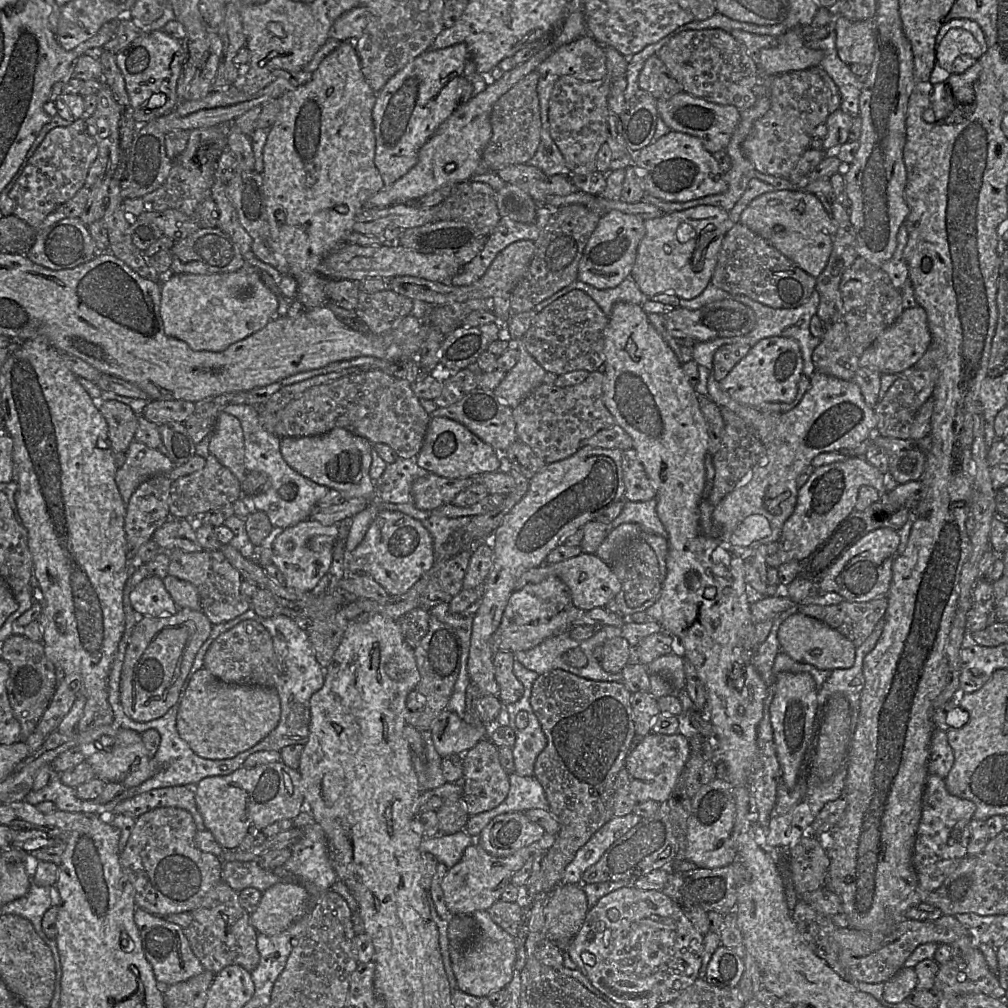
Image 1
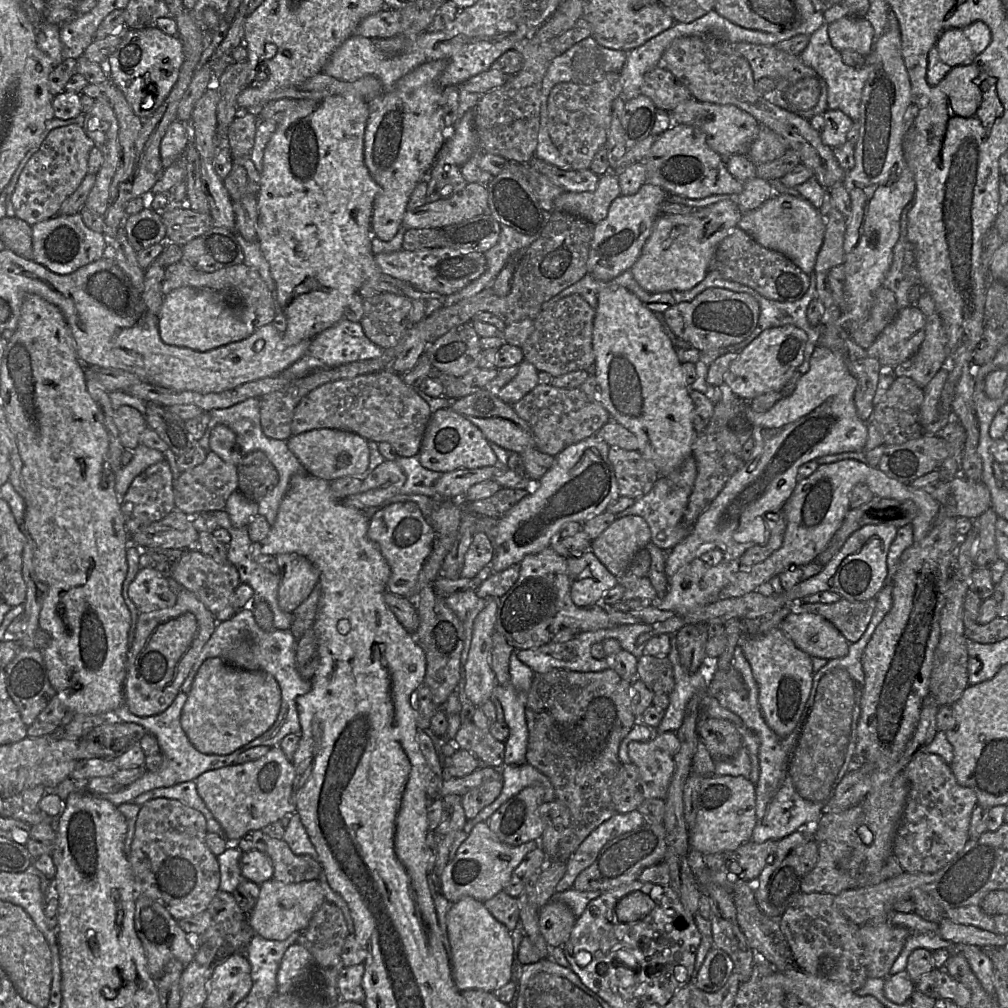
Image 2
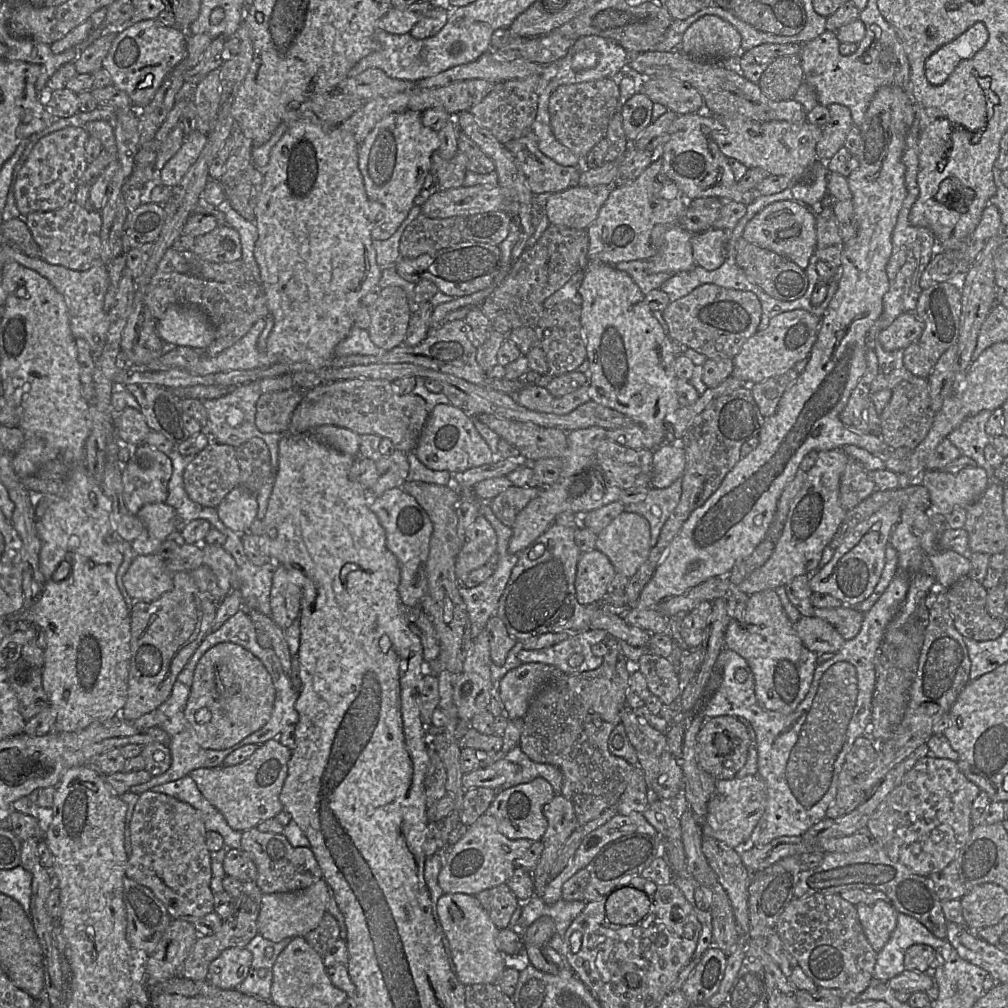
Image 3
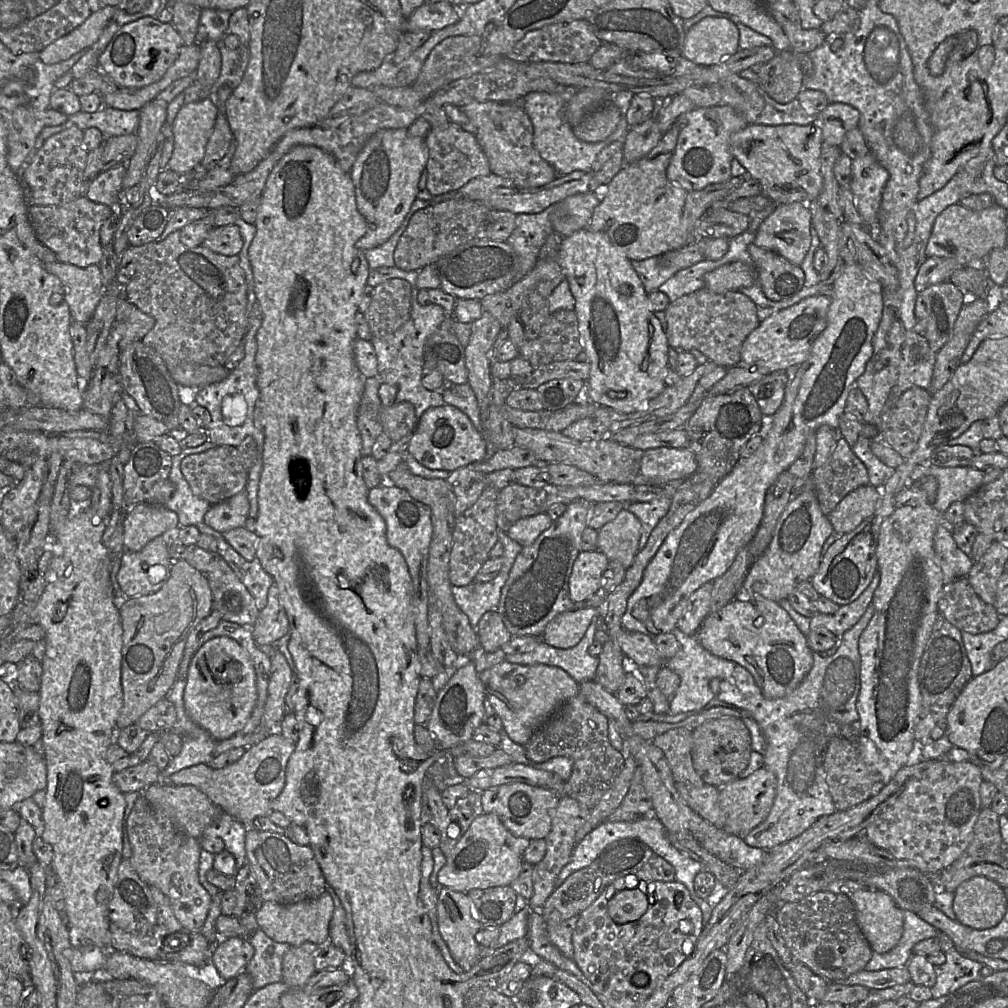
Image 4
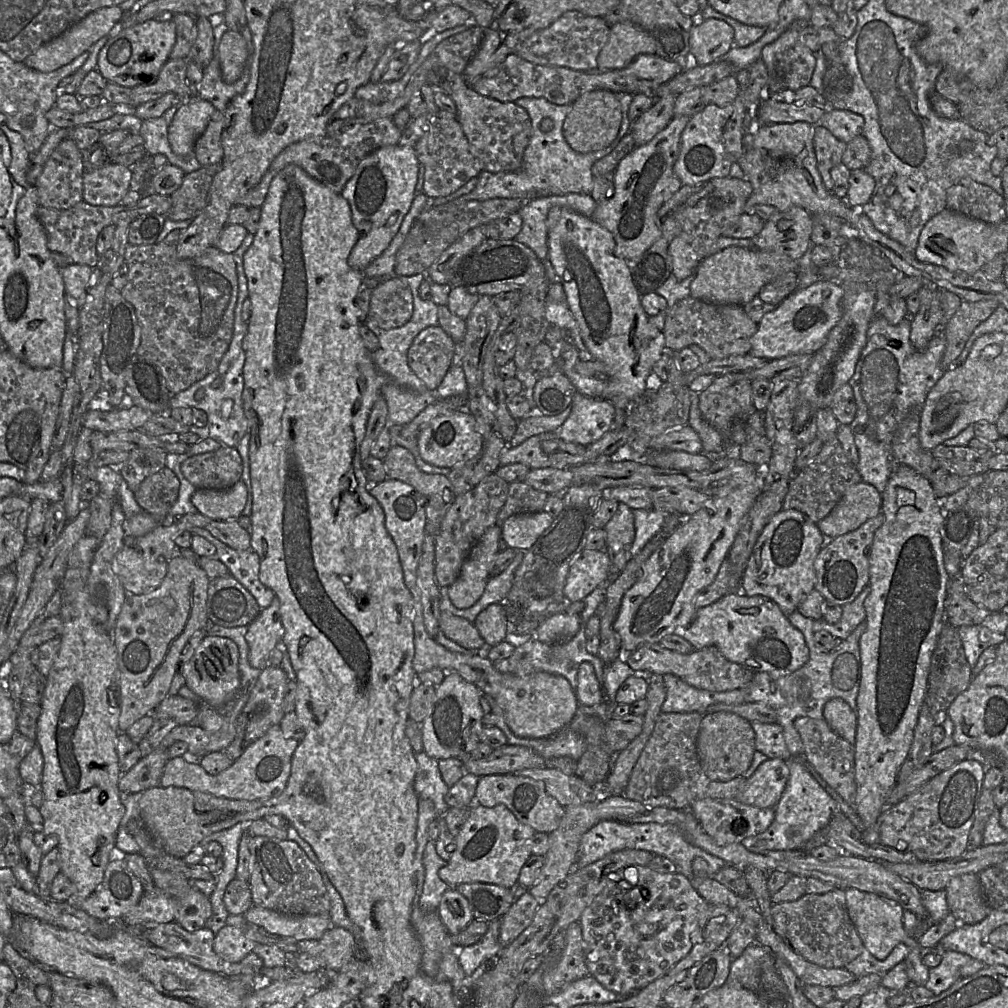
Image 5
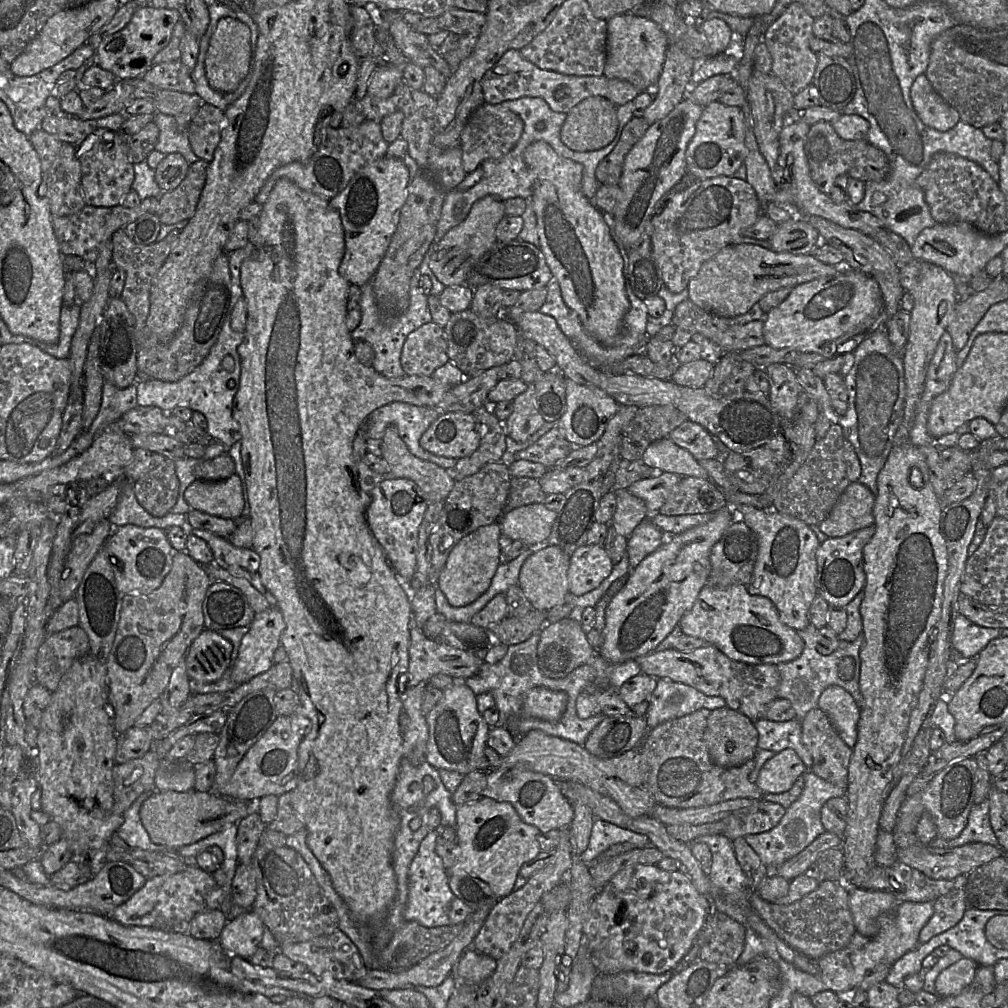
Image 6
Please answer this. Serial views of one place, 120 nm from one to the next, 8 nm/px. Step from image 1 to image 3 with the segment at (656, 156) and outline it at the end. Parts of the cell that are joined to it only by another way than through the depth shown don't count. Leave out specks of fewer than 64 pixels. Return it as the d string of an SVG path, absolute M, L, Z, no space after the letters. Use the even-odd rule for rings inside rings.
M704 110L697 113L677 115L668 129L669 139L663 145L662 174L673 181L689 199L716 197L721 201L735 201L747 206L756 199L758 194L755 190L745 190L739 187L735 180L728 158L720 151L713 140L713 133L721 128L722 124L717 118L704 112Z

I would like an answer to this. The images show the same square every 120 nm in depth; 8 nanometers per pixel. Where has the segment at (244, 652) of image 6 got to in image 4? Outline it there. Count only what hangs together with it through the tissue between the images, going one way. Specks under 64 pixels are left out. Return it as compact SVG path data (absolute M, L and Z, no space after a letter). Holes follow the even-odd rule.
M276 584L268 590L266 607L259 612L252 626L253 639L258 646L276 643L289 631L289 621L279 600L279 589Z

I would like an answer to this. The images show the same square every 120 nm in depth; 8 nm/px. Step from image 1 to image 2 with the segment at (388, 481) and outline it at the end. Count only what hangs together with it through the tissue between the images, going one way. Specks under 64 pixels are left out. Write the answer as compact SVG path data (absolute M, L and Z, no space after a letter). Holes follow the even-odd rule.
M418 455L412 457L398 457L395 460L406 475L406 481L400 490L405 495L426 495L432 499L439 499L434 489L434 483L443 473L425 469Z

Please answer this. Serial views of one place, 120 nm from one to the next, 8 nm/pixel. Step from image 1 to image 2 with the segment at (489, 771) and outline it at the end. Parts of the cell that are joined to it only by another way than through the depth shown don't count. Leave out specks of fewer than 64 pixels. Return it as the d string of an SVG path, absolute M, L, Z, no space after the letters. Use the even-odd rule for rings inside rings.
M501 769L494 770L494 775L479 786L469 790L461 797L465 817L473 819L486 806L499 796L503 787Z

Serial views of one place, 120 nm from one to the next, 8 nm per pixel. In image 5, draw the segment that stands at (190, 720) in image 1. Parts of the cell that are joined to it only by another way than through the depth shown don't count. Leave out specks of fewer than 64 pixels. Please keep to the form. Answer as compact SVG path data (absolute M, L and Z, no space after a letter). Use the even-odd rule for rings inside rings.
M206 635L185 666L185 685L211 706L218 707L229 701L240 686L239 649L226 637Z

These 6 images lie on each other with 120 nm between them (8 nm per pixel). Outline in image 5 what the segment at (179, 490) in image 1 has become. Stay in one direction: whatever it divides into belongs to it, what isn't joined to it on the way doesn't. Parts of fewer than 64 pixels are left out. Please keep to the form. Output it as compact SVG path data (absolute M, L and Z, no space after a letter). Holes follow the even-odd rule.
M221 446L216 451L198 454L186 459L181 465L181 472L197 489L225 490L241 479L242 458L235 447Z

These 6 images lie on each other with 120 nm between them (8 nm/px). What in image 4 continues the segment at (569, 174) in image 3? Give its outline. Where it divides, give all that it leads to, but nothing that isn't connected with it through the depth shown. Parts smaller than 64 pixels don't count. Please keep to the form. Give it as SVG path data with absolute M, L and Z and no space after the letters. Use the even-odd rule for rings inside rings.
M473 101L460 107L475 128L475 136L488 161L491 173L509 178L516 186L537 188L559 175L534 147L534 126L525 109L513 102Z

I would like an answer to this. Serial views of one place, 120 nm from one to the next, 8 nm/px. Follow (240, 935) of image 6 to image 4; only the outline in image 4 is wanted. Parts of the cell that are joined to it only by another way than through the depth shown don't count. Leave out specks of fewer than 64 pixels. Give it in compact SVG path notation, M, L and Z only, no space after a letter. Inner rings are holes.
M229 937L220 939L211 952L211 962L223 981L245 970L255 949L247 938Z

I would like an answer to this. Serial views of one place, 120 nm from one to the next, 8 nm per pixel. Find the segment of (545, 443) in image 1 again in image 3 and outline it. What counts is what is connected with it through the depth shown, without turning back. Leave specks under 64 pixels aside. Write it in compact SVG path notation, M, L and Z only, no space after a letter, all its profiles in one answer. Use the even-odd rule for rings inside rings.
M589 383L562 397L553 396L546 387L526 385L516 394L514 400L521 406L540 413L565 415L589 402Z

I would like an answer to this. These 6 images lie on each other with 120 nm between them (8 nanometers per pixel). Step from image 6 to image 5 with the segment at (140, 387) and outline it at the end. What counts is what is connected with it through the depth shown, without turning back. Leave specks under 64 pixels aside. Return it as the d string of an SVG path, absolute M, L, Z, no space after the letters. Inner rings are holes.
M247 233L240 247L234 252L238 276L238 298L234 311L233 336L230 345L224 354L218 368L208 374L202 380L194 383L189 388L172 395L169 401L169 409L179 407L191 407L205 411L208 416L209 437L220 442L222 446L235 447L247 433L248 421L245 417L242 405L242 392L244 386L243 367L245 363L245 352L242 341L245 337L248 325L241 317L242 306L249 297L247 277L244 271L243 256L251 246L254 235Z

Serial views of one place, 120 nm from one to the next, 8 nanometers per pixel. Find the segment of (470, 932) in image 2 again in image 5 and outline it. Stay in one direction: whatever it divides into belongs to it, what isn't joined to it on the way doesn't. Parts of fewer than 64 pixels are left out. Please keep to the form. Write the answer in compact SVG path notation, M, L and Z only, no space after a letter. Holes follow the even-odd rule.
M455 887L443 893L437 913L450 935L465 929L474 919L467 899Z

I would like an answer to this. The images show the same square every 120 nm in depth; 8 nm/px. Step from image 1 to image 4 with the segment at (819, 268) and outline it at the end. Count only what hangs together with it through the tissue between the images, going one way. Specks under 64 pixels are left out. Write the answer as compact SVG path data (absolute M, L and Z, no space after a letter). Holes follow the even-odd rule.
M793 202L777 204L774 211L760 224L754 244L771 250L800 266L811 245L811 212L808 204Z

